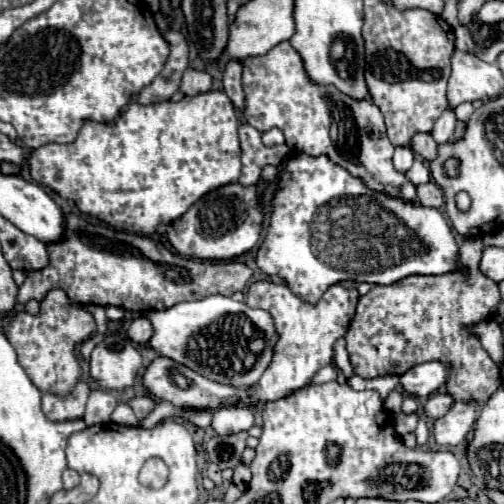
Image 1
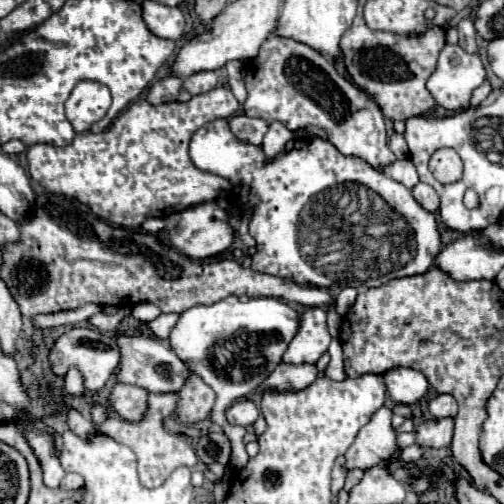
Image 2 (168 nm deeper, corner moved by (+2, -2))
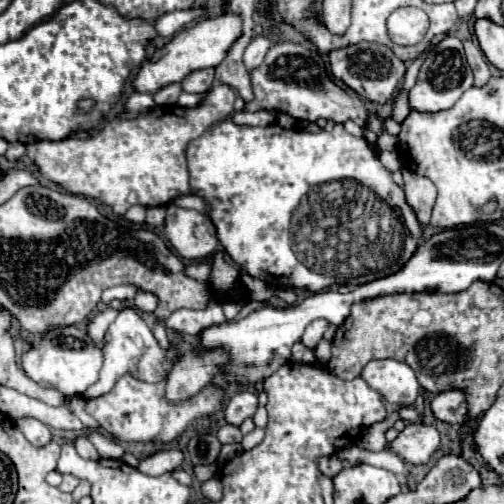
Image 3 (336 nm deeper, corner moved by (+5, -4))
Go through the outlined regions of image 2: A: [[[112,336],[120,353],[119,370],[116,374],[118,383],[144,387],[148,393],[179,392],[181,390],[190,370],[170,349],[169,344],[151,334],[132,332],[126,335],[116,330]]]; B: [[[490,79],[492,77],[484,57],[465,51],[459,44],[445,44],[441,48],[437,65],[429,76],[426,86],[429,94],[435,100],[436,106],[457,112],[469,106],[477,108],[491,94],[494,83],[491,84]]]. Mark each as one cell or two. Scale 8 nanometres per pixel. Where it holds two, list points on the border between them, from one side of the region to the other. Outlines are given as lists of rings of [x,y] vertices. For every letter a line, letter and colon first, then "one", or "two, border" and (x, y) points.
A: one
B: two, border (489, 75), (472, 92), (468, 102), (470, 105)

